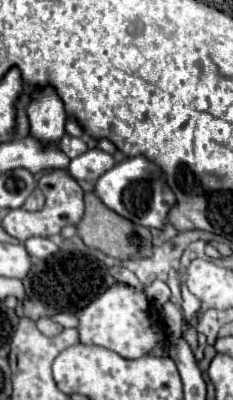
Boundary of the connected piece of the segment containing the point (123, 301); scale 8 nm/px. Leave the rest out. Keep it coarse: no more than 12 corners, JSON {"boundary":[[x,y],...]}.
{"boundary":[[123,282],[77,310],[83,344],[123,358],[167,340],[147,294]]}

